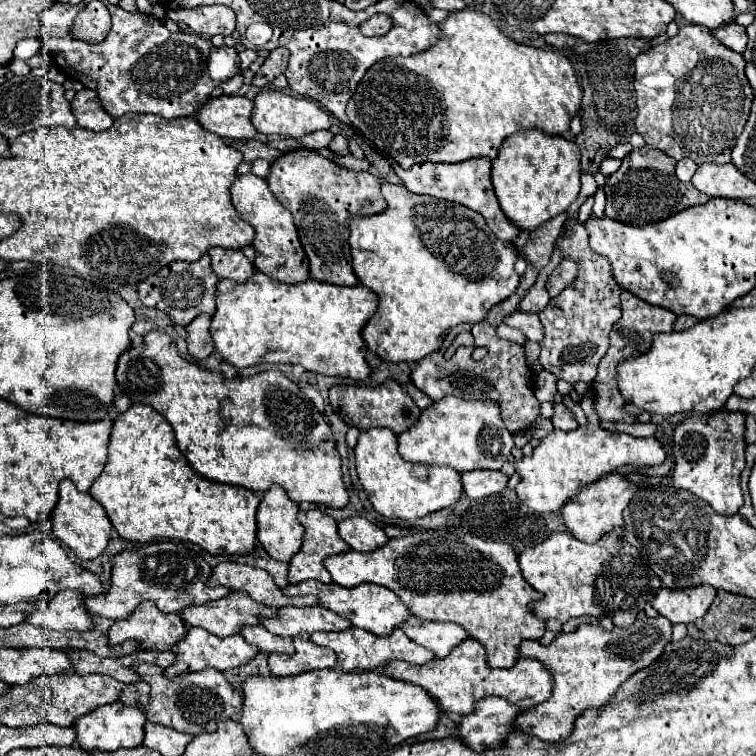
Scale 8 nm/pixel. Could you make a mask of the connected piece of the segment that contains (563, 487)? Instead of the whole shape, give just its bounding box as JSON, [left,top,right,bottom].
[516,417,666,513]

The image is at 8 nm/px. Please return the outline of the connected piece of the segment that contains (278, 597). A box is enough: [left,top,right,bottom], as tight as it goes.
[210,563,318,609]

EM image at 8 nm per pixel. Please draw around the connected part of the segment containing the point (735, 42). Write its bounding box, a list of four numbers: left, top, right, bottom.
[710,23,748,53]

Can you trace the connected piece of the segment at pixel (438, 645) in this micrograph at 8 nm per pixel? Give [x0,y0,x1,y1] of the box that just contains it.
[402,617,470,657]

